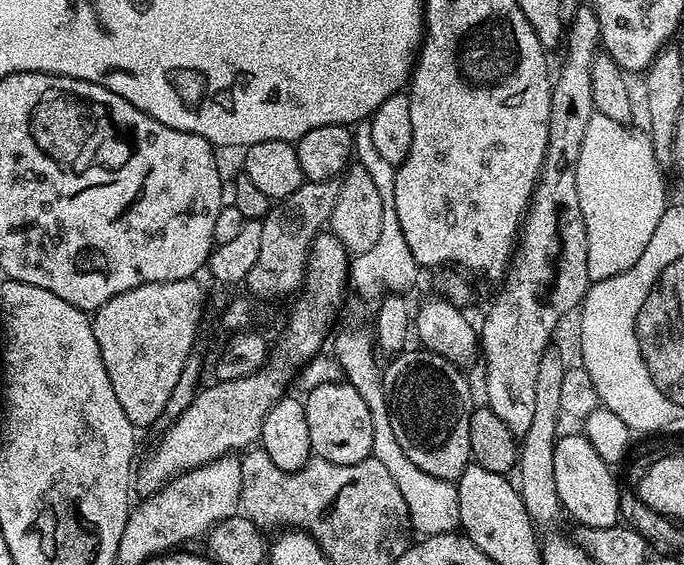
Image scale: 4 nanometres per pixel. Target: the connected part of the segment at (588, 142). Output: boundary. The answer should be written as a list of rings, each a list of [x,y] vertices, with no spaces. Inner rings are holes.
[[[594,114],[582,138],[582,154],[578,154],[578,202],[582,206],[582,218],[586,222],[586,270],[588,279],[592,282],[622,274],[630,270],[630,266],[634,266],[638,258],[642,258],[642,250],[646,250],[666,207],[665,173],[654,158],[651,139],[643,131],[631,132],[630,129],[628,124],[619,124],[614,118]]]

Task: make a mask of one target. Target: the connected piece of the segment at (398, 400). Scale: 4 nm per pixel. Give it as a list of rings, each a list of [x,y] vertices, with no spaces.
[[[405,350],[393,355],[392,360],[382,372],[386,406],[390,410],[390,427],[394,430],[394,438],[398,438],[398,446],[402,446],[402,454],[418,466],[418,470],[426,470],[426,474],[434,474],[434,478],[451,480],[460,479],[472,460],[470,448],[470,416],[474,409],[472,388],[463,376],[461,369],[446,358],[427,350],[412,352]]]

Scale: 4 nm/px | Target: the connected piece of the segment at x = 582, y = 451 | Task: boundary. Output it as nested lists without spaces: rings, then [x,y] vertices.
[[[561,435],[554,450],[554,480],[558,486],[561,509],[577,520],[577,525],[606,528],[620,516],[620,488],[612,477],[613,469],[599,456],[585,435]]]

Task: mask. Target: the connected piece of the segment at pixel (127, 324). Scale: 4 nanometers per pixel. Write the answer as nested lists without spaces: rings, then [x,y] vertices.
[[[193,278],[143,284],[110,298],[110,302],[97,308],[91,317],[94,338],[98,342],[106,374],[110,374],[110,386],[114,386],[114,395],[118,397],[126,418],[130,418],[137,429],[144,430],[147,424],[163,417],[164,407],[181,377],[186,358],[197,347],[196,331],[204,316],[204,288],[198,281],[199,279]]]

